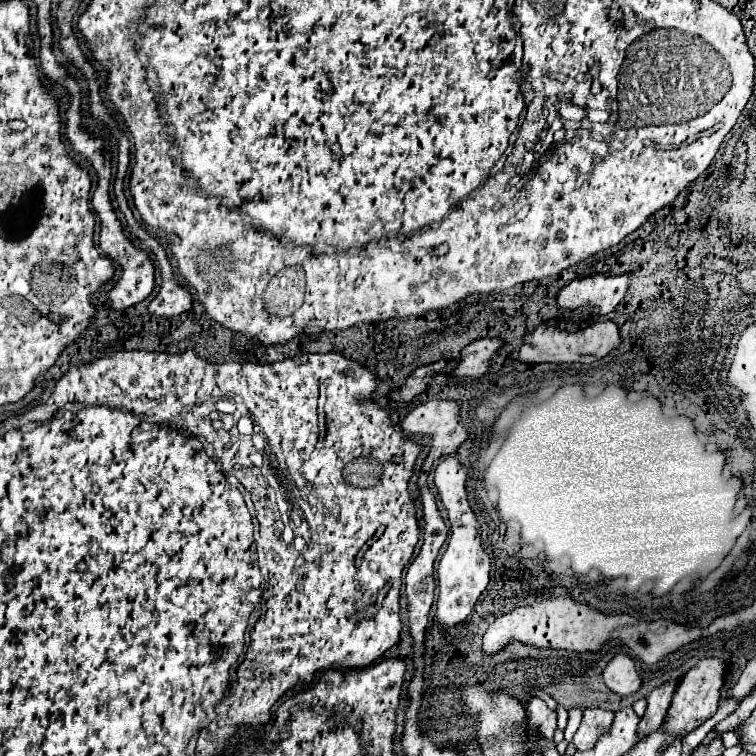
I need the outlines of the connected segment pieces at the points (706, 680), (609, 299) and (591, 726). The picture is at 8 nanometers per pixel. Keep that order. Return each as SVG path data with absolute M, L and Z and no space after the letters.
M701 659L697 663L697 667L691 669L685 675L685 679L677 685L677 691L673 695L673 701L671 701L671 707L667 711L667 719L663 723L667 739L665 739L665 745L661 745L661 753L675 739L683 739L691 731L695 731L701 723L705 723L707 719L711 719L715 715L717 705L719 705L719 697L721 697L723 679L725 679L725 663L719 661L719 659Z
M631 275L585 277L567 285L559 293L557 303L561 307L571 307L571 309L593 305L595 315L607 315L623 301L623 297L627 295L629 283L631 283Z
M585 709L581 727L577 729L573 743L579 751L589 751L597 743L601 733L609 731L609 725L613 723L613 713L605 709Z

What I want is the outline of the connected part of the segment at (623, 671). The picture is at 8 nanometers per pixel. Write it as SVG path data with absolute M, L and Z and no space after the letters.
M615 655L611 659L607 669L603 671L603 681L613 693L621 697L629 697L641 687L641 677L637 675L635 665L627 655Z

